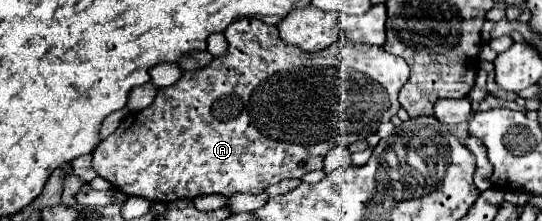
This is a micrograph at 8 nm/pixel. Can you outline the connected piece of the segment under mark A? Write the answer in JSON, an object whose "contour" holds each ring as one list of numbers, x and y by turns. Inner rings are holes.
{"contour":[[242,18,242,20,232,22,226,28,224,36,228,40,228,52,224,56,214,58,212,64,208,64,202,70,184,72,176,84,158,90,154,102,148,108,128,114,120,122,118,130,96,146,96,150,92,152,92,168,96,170,98,176,108,180,114,190,124,192,128,196,142,196,142,198,146,198,150,202,164,202,164,204,168,204,172,200,178,200,178,198,196,198,196,196,204,196,204,194,236,194,236,192,260,194,270,184,276,184,276,182,280,182,284,178,302,178,308,172,322,170,324,168,322,160,334,146,350,146,356,140,368,138,370,134,376,132,376,128,382,122,388,122,400,110,398,90,408,80,410,66,402,58,388,54,380,46,356,46,348,38,338,38,338,42,334,42,334,46,328,46,322,52,312,52,310,54,310,52,298,50,296,46,284,44,278,38,276,26,264,24,258,18]]}

